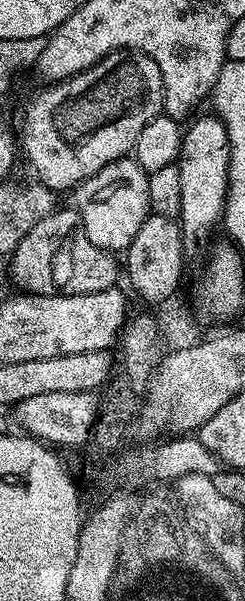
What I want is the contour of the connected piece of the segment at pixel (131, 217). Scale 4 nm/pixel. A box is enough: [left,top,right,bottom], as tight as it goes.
[77,158,152,254]

